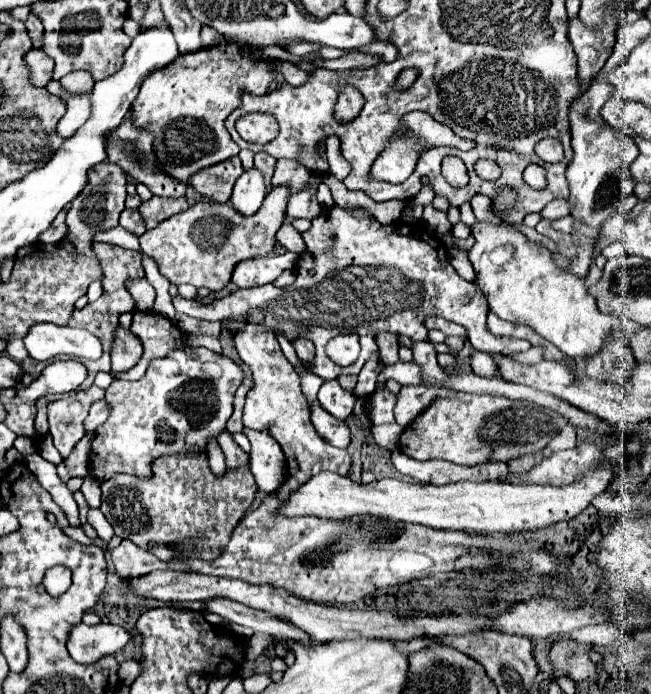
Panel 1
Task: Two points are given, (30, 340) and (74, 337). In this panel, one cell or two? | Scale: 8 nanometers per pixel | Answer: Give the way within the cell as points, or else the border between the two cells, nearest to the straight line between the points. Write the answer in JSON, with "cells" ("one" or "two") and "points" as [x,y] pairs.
{"cells":"one","points":[[58,343],[65,333]]}

